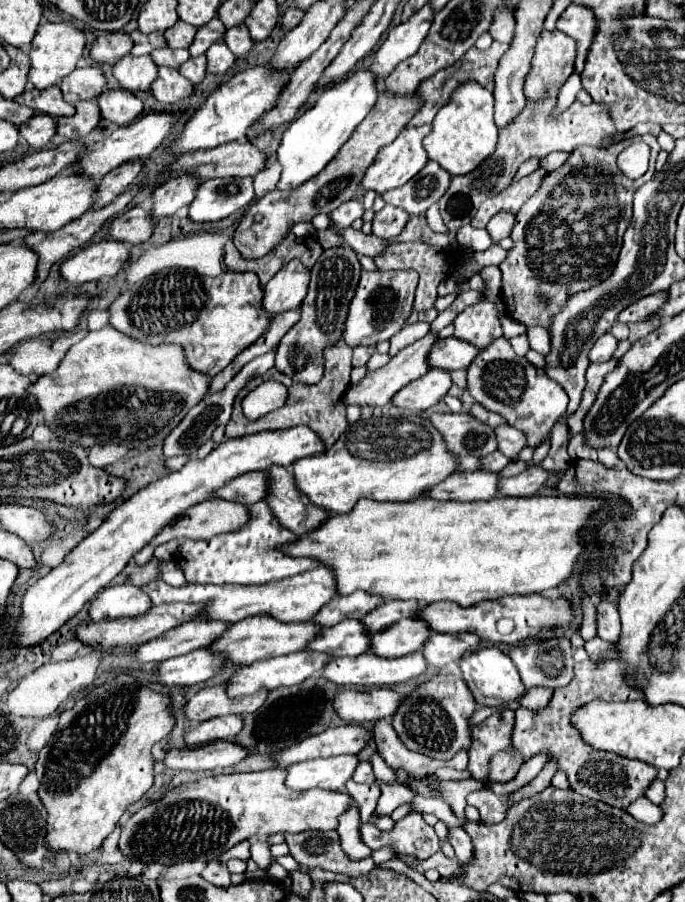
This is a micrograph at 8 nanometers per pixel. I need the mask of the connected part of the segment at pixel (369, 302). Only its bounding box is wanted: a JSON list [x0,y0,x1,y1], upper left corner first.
[344,270,418,346]

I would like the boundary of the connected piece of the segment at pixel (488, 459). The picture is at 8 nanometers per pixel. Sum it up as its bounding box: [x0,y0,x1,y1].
[481,450,508,472]

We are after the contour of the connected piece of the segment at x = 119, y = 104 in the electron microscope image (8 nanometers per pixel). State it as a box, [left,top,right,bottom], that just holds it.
[96,90,144,126]

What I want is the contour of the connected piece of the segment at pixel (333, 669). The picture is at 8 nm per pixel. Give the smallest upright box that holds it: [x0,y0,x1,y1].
[324,652,428,686]

